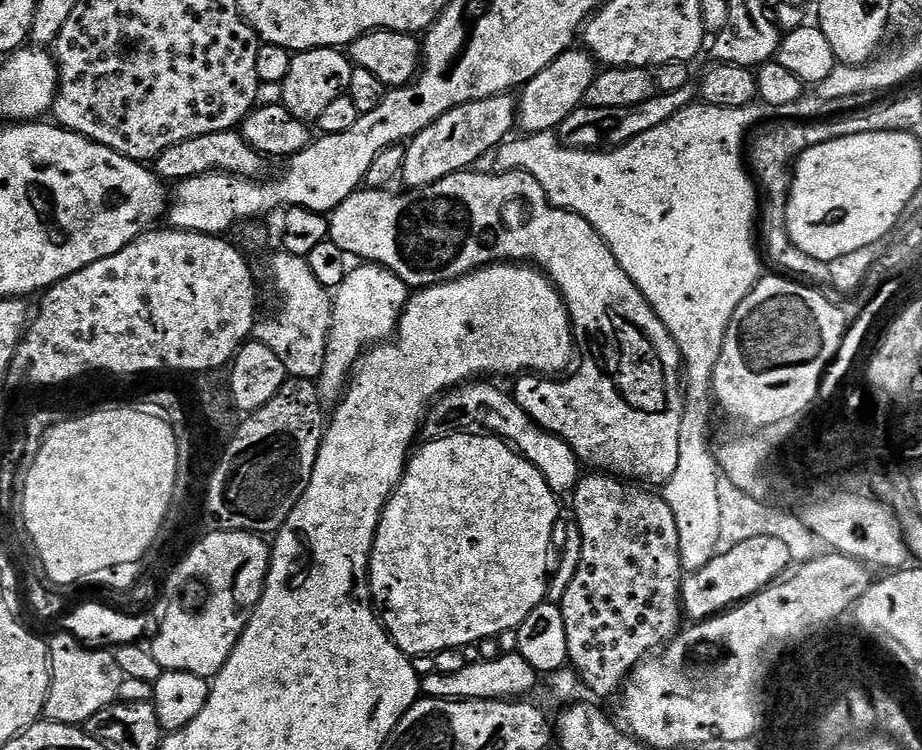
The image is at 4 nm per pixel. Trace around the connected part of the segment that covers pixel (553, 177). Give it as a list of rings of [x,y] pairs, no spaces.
[[[693,102],[690,107],[674,114],[674,118],[670,118],[670,122],[666,122],[662,126],[654,126],[654,130],[646,130],[646,134],[638,134],[638,138],[634,138],[628,144],[611,150],[583,152],[565,148],[559,139],[554,138],[552,132],[520,134],[520,137],[517,135],[515,138],[505,140],[496,149],[494,153],[495,171],[500,174],[521,172],[523,175],[533,176],[536,184],[542,186],[545,197],[551,202],[553,208],[561,208],[567,212],[573,212],[575,216],[586,218],[586,222],[590,222],[592,231],[597,232],[601,240],[608,243],[608,248],[614,254],[616,264],[622,266],[622,270],[626,274],[630,274],[635,288],[640,291],[641,296],[646,298],[648,305],[656,311],[656,318],[664,324],[664,329],[672,336],[687,367],[689,364],[692,368],[704,367],[704,370],[711,370],[714,366],[718,366],[720,342],[726,338],[726,330],[730,326],[730,318],[734,318],[734,310],[738,310],[738,306],[746,298],[746,294],[750,294],[750,290],[762,279],[760,256],[756,253],[756,240],[752,237],[752,219],[756,216],[758,192],[754,187],[753,177],[746,167],[745,156],[746,137],[753,125],[757,123],[755,120],[760,116],[758,109],[759,107],[756,106],[719,108],[703,102]]]

